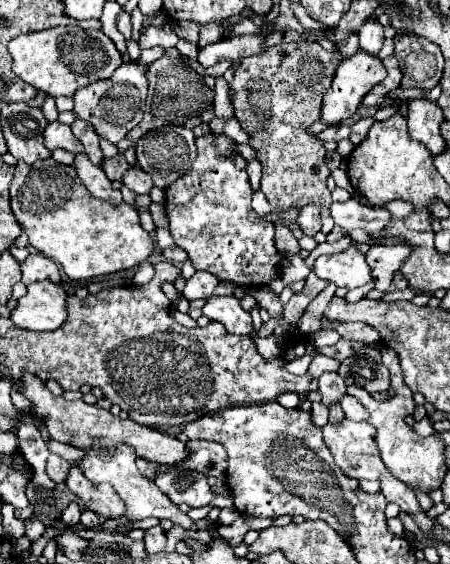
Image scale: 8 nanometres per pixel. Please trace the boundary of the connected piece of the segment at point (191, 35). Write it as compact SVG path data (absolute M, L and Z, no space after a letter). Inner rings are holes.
M181 21L174 24L173 29L179 38L183 38L190 43L199 41L199 24L192 21Z

